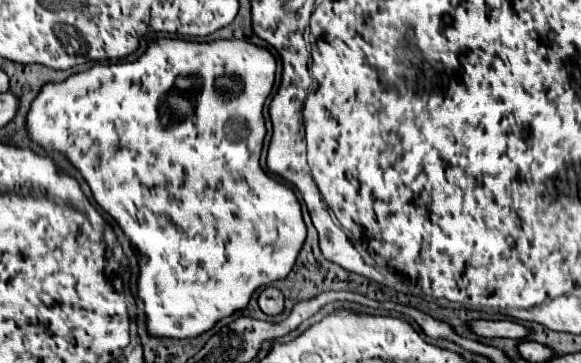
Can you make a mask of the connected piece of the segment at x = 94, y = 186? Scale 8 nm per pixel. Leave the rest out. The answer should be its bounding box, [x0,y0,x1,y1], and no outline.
[25,38,307,340]

